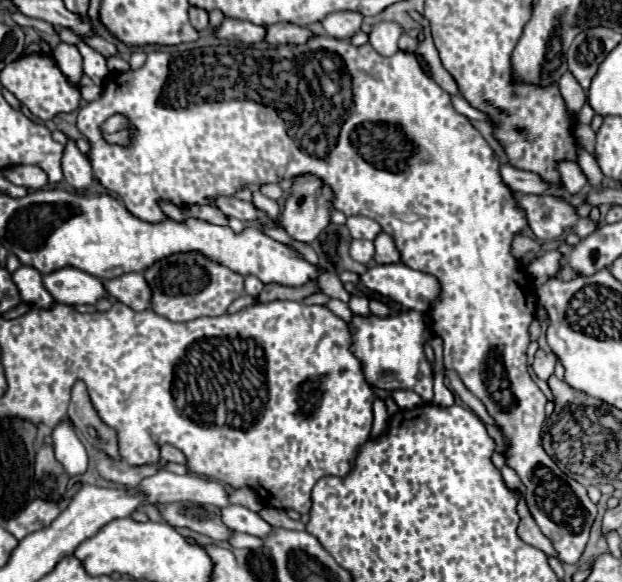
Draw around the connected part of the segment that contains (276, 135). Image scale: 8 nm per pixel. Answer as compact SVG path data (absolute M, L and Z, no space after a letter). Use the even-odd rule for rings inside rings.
M314 36L312 40L308 40L306 44L300 46L278 46L278 48L266 48L266 50L258 50L252 46L214 46L214 48L198 48L198 60L196 60L196 52L152 52L146 58L146 64L138 70L128 70L128 72L112 72L108 74L108 80L104 84L104 92L100 96L100 100L94 100L86 106L80 108L78 112L78 130L80 134L84 134L90 142L90 162L94 168L96 178L102 182L102 186L110 192L116 192L124 206L138 218L146 220L146 222L160 222L166 218L166 214L158 208L158 200L166 200L172 202L176 206L190 206L190 204L210 204L208 196L232 196L238 188L244 188L246 184L266 184L266 182L278 182L282 178L292 180L298 174L308 174L312 172L314 176L322 178L336 194L334 198L334 210L344 212L346 216L354 216L354 214L362 214L368 216L372 220L376 220L382 230L386 234L390 234L402 254L402 262L414 270L420 272L428 272L432 276L436 276L442 284L442 294L440 300L432 306L430 310L430 322L432 322L432 332L436 336L440 336L444 340L444 366L448 370L456 370L460 380L464 382L464 386L480 398L480 402L486 406L488 414L494 418L498 430L504 434L504 438L508 440L508 448L506 448L506 466L510 466L522 480L524 486L524 498L528 504L528 510L532 514L532 518L536 520L536 524L540 526L542 534L552 542L558 560L562 564L576 564L578 558L582 556L586 542L588 542L588 534L590 534L590 526L596 518L596 504L588 498L586 488L582 484L578 484L574 478L568 478L554 462L552 458L544 452L542 448L542 424L546 420L544 414L544 406L546 406L546 396L544 392L536 386L536 382L532 380L532 376L528 374L528 344L530 344L530 334L528 334L528 326L534 320L536 314L536 294L534 284L530 280L528 274L522 274L522 268L518 266L516 258L510 254L510 242L512 238L526 228L526 218L524 218L524 210L516 206L514 202L514 194L512 190L502 182L500 178L500 162L494 156L492 148L486 144L486 140L480 136L480 132L468 122L466 116L458 114L450 102L450 94L446 90L442 90L432 78L428 78L422 70L422 64L418 62L418 58L410 52L402 52L398 50L394 56L380 56L378 52L374 52L374 48L370 48L370 44L364 46L352 46L350 40L338 40L332 36ZM112 114L124 114L128 116L132 128L134 128L134 140L132 146L116 146L116 144L108 144L102 134L100 134L100 124L112 116ZM306 116L306 128L300 124L296 118L304 118ZM522 280L526 280L526 290L522 288Z

